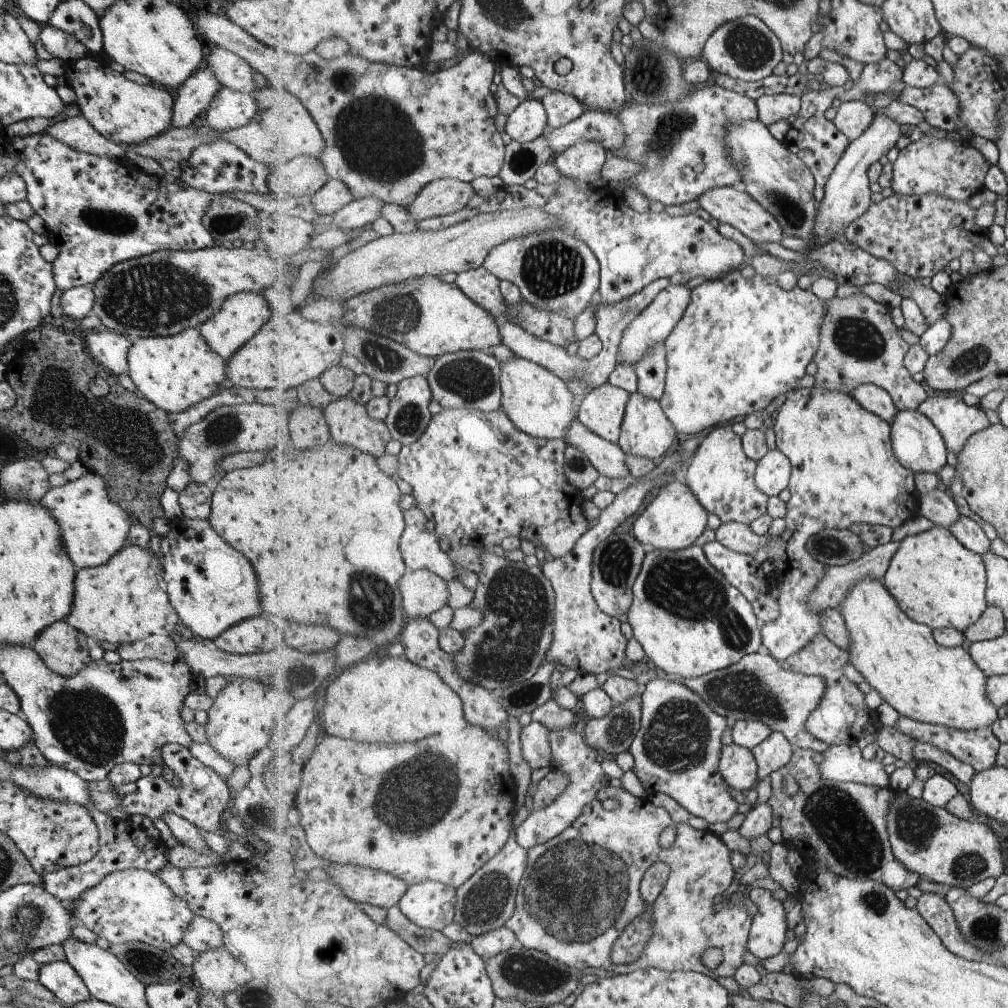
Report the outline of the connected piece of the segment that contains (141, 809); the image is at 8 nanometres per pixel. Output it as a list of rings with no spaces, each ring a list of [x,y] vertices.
[[[167,743],[160,748],[162,763],[170,768],[179,779],[180,784],[169,786],[162,778],[147,775],[139,777],[134,782],[134,791],[126,794],[119,802],[122,810],[127,814],[139,814],[147,818],[161,818],[163,814],[173,813],[187,820],[196,828],[205,832],[214,832],[219,827],[219,816],[227,808],[228,786],[214,770],[201,764],[190,752],[177,743]]]

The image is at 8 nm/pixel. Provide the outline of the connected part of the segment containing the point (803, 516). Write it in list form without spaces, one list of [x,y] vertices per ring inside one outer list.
[[[819,385],[801,387],[791,391],[786,401],[778,409],[773,426],[776,446],[793,463],[789,483],[791,494],[788,503],[786,527],[777,537],[767,538],[768,565],[775,572],[773,580],[780,590],[780,617],[776,621],[761,625],[763,651],[769,652],[779,662],[802,651],[822,632],[822,612],[813,613],[808,608],[811,591],[821,583],[826,566],[821,564],[807,549],[807,540],[825,529],[849,529],[856,522],[881,524],[889,528],[899,528],[903,522],[920,515],[921,495],[915,486],[915,474],[903,466],[895,454],[892,443],[892,426],[882,416],[869,412],[850,394],[829,391]]]

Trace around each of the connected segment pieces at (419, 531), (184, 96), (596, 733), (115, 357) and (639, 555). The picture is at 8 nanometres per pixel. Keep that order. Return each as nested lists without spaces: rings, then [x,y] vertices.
[[[413,505],[404,512],[404,516],[406,517],[406,530],[402,536],[401,548],[407,568],[411,571],[427,569],[436,572],[448,583],[457,578],[454,562],[451,560],[449,554],[447,554],[444,544],[440,542],[437,532],[435,530],[429,532],[425,528],[428,518],[423,514],[423,511]]]
[[[207,67],[189,75],[175,91],[170,126],[182,129],[191,125],[195,117],[202,116],[218,88],[218,80]]]
[[[639,694],[623,704],[615,704],[611,714],[602,719],[588,719],[583,732],[587,744],[597,750],[600,756],[604,758],[615,758],[618,754],[630,750],[631,744],[634,743],[641,727],[642,695]]]
[[[102,327],[89,332],[84,342],[90,358],[99,361],[113,375],[127,374],[126,356],[130,346],[127,337]]]
[[[613,533],[594,550],[592,591],[598,605],[611,616],[628,614],[634,603],[634,584],[647,554],[645,546],[635,535]]]

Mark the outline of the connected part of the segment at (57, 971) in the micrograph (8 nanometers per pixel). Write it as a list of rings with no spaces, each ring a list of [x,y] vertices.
[[[66,960],[40,965],[37,981],[66,1007],[91,998],[83,981]]]

